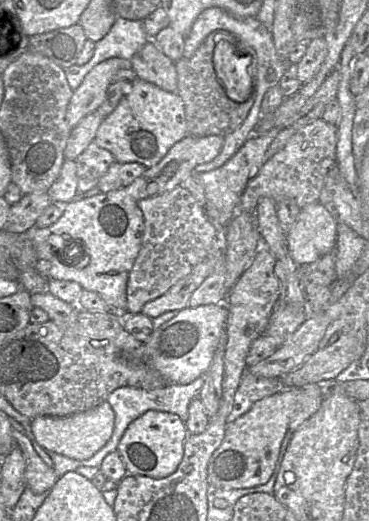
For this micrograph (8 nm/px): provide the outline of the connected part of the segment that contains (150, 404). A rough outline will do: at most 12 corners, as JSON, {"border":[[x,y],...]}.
{"border":[[204,376],[154,390],[119,387],[107,398],[115,414],[109,441],[80,467],[100,467],[129,424],[148,410],[184,422]]}

